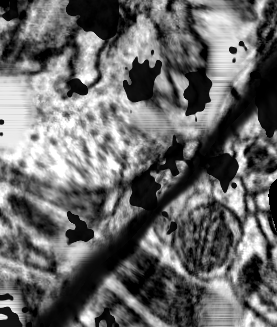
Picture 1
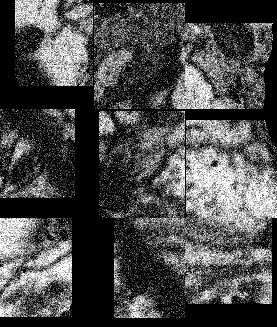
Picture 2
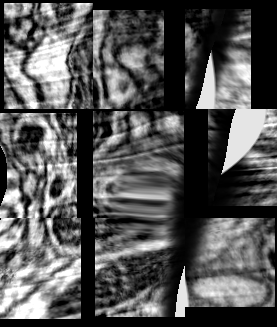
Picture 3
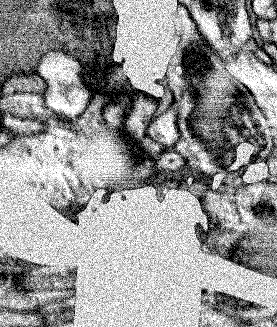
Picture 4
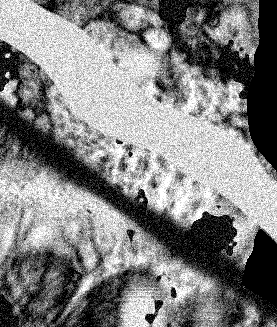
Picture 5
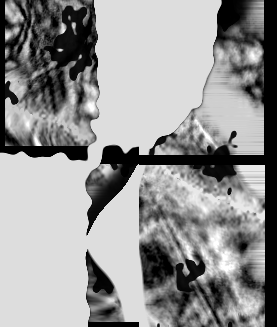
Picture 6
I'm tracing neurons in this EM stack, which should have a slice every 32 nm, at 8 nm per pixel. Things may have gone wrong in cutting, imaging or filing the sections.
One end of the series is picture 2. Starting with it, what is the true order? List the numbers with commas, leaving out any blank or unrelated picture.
2, 4, 3, 6, 1, 5

